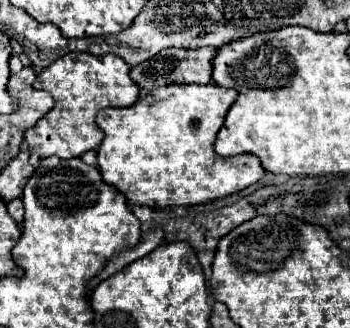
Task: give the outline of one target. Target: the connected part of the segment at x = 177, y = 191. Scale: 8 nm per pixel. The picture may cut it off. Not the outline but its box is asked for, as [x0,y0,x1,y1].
[95,84,265,209]

